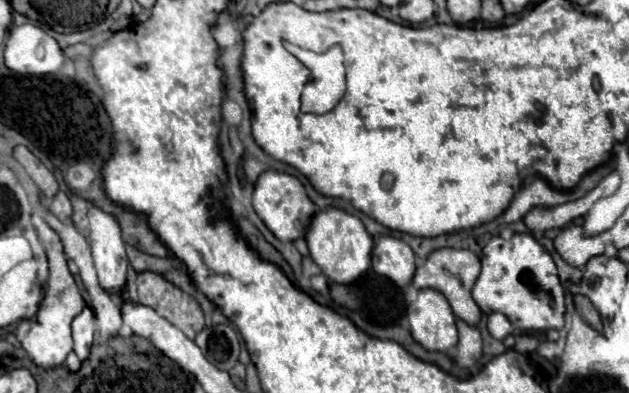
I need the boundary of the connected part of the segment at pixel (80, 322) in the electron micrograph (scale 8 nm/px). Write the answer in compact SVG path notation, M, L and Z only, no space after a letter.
M84 307L80 315L72 321L72 339L74 339L74 351L84 361L88 357L92 339L94 339L94 315L90 307Z

